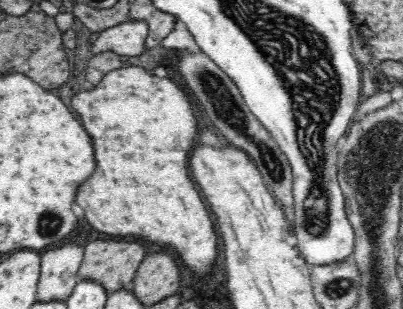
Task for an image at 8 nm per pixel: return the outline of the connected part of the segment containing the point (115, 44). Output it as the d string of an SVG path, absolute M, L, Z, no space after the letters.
M124 20L106 28L92 46L93 54L111 50L122 56L138 56L145 49L149 26L143 20Z

